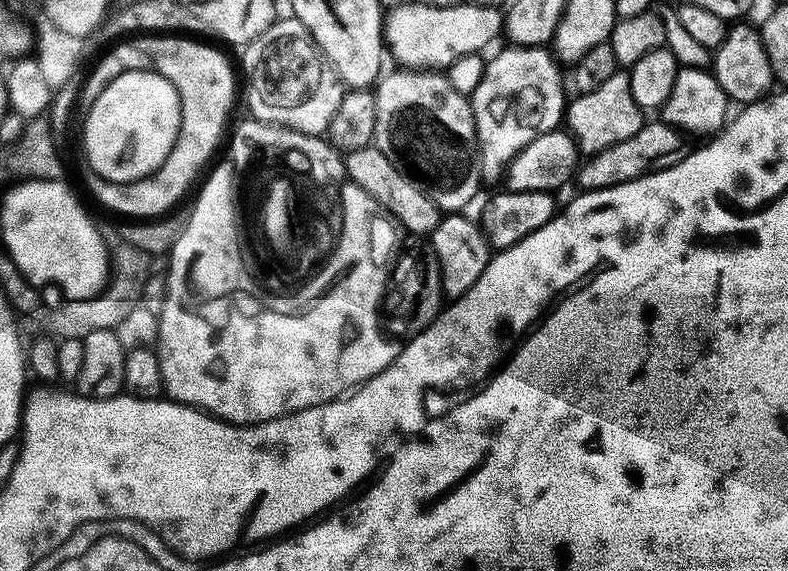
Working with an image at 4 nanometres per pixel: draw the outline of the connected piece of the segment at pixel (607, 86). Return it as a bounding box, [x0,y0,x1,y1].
[566,70,646,153]

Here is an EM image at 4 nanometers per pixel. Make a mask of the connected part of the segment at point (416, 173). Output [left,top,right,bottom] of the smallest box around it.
[374,70,482,214]

